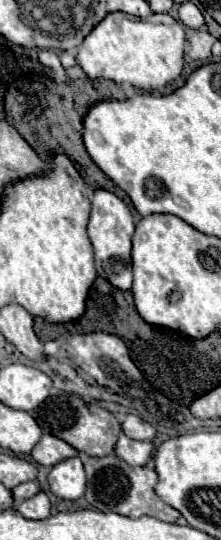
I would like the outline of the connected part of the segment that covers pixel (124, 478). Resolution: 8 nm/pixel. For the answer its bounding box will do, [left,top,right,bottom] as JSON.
[84,454,180,522]

